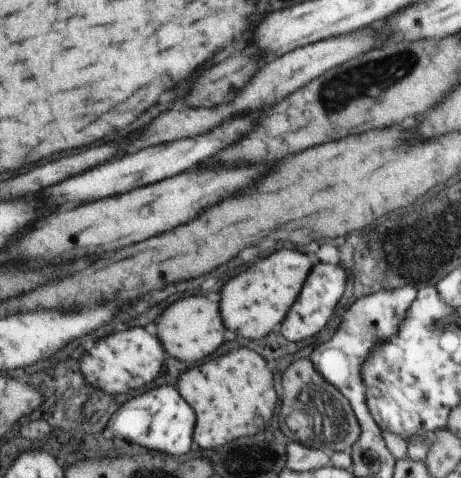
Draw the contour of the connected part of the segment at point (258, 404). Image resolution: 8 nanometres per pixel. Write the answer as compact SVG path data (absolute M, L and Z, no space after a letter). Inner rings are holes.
M246 347L184 371L178 391L198 413L196 441L204 449L218 449L234 439L256 435L264 429L264 423L268 425L272 421L278 405L274 373L262 355Z

